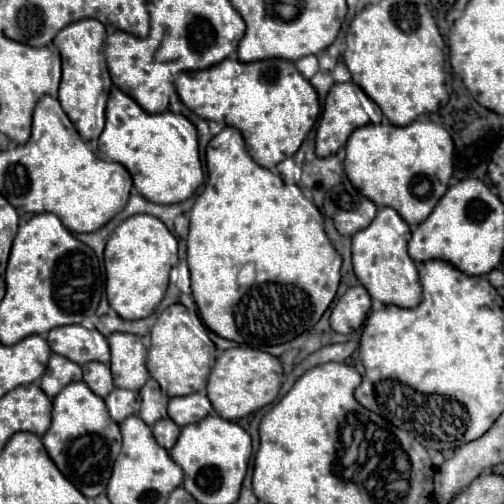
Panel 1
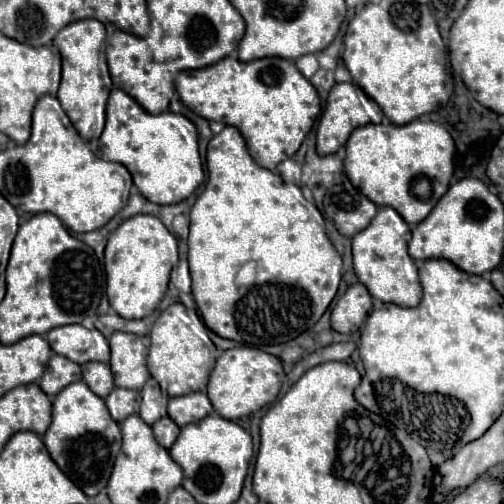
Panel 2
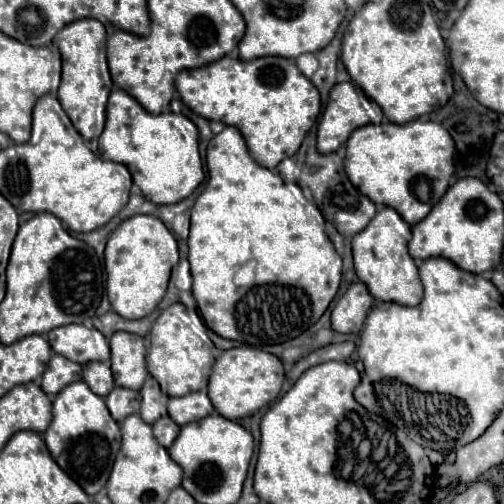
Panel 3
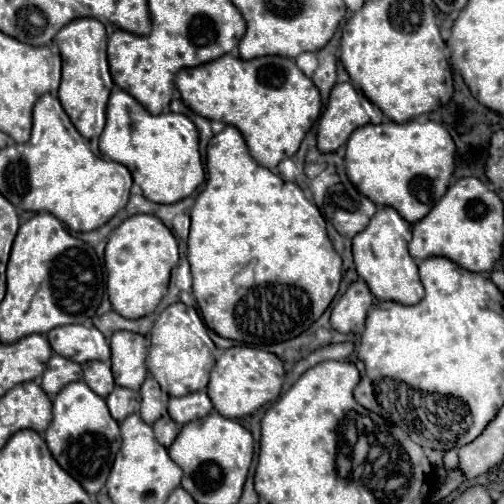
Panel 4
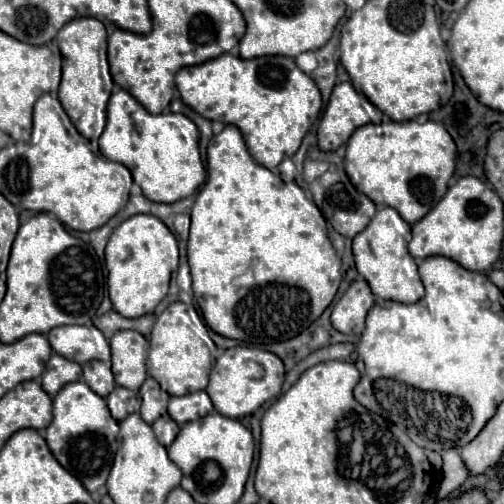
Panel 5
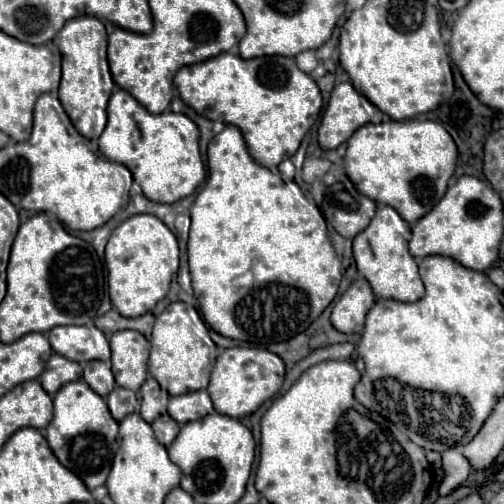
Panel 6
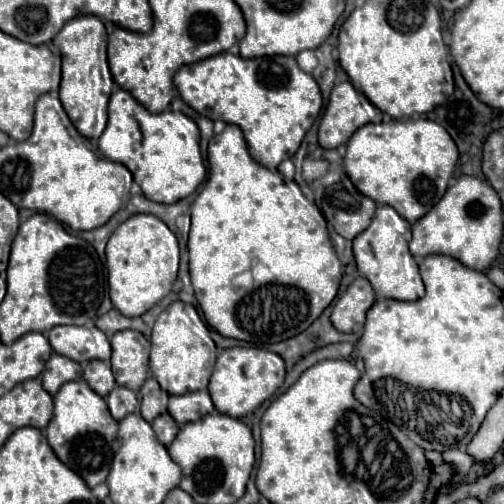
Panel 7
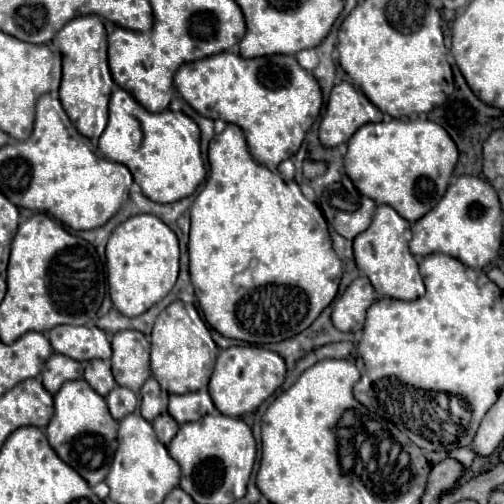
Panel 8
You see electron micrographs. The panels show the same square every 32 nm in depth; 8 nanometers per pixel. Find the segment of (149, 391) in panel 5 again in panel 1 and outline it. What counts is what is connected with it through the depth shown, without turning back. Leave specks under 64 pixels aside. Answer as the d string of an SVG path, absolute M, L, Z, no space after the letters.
M150 378L140 390L142 406L140 406L140 418L152 426L156 420L167 417L168 396L164 394L158 382Z

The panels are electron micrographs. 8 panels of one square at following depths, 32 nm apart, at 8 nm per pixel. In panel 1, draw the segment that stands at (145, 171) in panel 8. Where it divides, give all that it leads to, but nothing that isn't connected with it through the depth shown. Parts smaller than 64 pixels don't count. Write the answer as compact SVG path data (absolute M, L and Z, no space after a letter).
M112 88L106 104L106 126L98 139L99 156L126 166L138 192L156 204L188 200L205 181L199 154L198 132L188 118L174 112L148 114L136 100Z

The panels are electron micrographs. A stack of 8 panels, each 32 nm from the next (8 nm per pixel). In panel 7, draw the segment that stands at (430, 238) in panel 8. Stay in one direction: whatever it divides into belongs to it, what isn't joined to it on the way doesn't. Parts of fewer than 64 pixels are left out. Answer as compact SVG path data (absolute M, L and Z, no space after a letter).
M460 176L454 186L446 190L442 200L412 226L412 240L410 240L410 252L414 256L428 256L428 254L446 254L456 260L460 260L464 266L474 270L484 270L492 264L492 260L498 256L502 240L502 204L496 190L480 178L474 176Z

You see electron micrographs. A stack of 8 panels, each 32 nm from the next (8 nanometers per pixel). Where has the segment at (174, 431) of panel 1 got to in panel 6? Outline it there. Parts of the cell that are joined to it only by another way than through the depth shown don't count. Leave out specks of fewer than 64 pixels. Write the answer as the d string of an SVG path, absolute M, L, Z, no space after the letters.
M162 414L158 416L154 422L152 422L152 428L156 432L156 438L160 440L160 444L164 444L168 448L168 444L172 444L172 440L176 438L180 426L168 416L168 414Z

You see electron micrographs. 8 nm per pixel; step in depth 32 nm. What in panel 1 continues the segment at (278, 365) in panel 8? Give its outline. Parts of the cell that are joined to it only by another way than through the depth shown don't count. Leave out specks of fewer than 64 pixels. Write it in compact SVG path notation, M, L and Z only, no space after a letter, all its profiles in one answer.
M236 346L222 352L222 356L216 360L216 366L212 368L208 380L208 400L212 400L214 410L222 418L238 420L274 402L282 386L282 376L282 364L276 356L266 354L258 348Z

